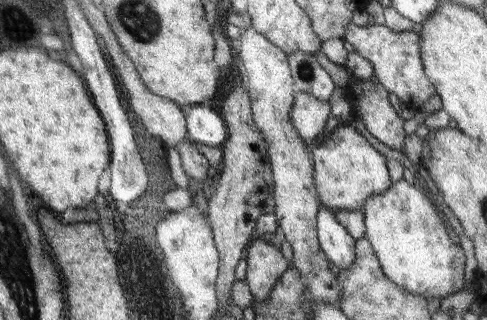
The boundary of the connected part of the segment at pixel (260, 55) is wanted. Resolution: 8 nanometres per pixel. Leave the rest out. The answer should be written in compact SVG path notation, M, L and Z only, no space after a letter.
M252 25L240 29L238 52L239 66L243 74L244 89L252 111L252 119L260 135L266 140L266 154L270 159L273 177L273 204L277 226L282 229L286 242L292 247L291 267L306 279L306 292L314 301L338 304L340 284L337 276L328 270L328 260L320 251L317 242L316 216L320 208L312 173L311 143L300 140L294 126L290 124L290 109L297 91L292 82L287 54L268 42Z

